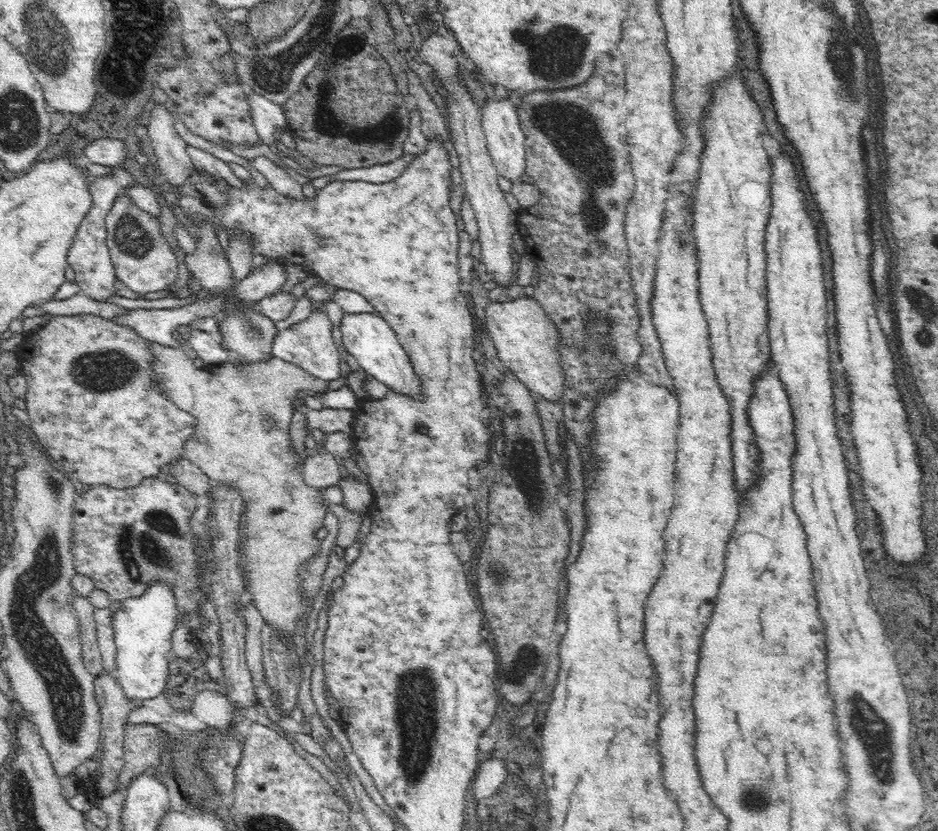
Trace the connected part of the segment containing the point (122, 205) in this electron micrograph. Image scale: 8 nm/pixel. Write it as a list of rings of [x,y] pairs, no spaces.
[[[118,200],[113,210],[105,218],[107,228],[107,245],[113,262],[117,280],[122,280],[132,292],[142,297],[150,292],[168,289],[177,280],[178,260],[164,242],[164,237],[152,215],[142,211],[129,200]]]

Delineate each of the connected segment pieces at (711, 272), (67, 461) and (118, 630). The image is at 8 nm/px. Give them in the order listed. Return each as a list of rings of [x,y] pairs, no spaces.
[[[739,73],[734,79],[719,85],[715,89],[715,98],[706,110],[703,126],[708,148],[702,156],[700,184],[698,184],[697,204],[694,211],[694,235],[698,243],[700,259],[700,301],[704,315],[710,323],[712,335],[712,355],[718,381],[724,393],[730,397],[732,405],[732,449],[734,449],[734,469],[736,469],[736,487],[740,491],[740,502],[755,484],[759,470],[760,450],[755,445],[755,436],[750,426],[747,408],[752,396],[752,382],[758,380],[770,356],[769,334],[767,327],[768,301],[766,300],[766,257],[765,234],[771,216],[771,160],[764,147],[762,136],[767,127],[762,122],[762,113],[752,98],[746,94]]]
[[[92,315],[54,316],[52,322],[38,330],[38,332],[24,333],[24,358],[22,361],[22,374],[27,380],[27,393],[25,401],[27,413],[30,417],[30,429],[34,432],[39,444],[48,452],[49,456],[59,465],[59,468],[72,480],[78,480],[86,486],[110,486],[116,490],[140,486],[144,478],[157,478],[160,470],[167,464],[181,460],[184,455],[184,442],[189,440],[194,432],[196,419],[172,404],[163,394],[151,388],[153,372],[151,371],[152,351],[148,349],[148,341],[140,338],[134,330],[127,326],[120,326],[114,319],[107,320]]]
[[[156,582],[156,584],[150,586],[143,595],[140,595],[140,598],[125,599],[119,609],[114,609],[111,622],[112,628],[114,629],[114,640],[116,641],[118,649],[116,654],[116,664],[118,665],[116,678],[117,682],[124,688],[128,699],[142,698],[142,700],[146,700],[146,702],[149,703],[152,698],[158,698],[161,694],[167,693],[167,681],[169,680],[168,676],[170,676],[170,662],[172,662],[172,658],[174,658],[174,642],[172,641],[172,638],[174,638],[174,632],[176,632],[176,628],[179,626],[179,622],[177,622],[177,614],[178,605],[176,597],[173,596],[173,586],[170,586],[169,582]]]

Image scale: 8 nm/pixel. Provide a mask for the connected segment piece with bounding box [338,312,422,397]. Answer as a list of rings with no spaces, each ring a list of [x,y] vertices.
[[[344,313],[338,325],[342,331],[343,344],[346,344],[346,348],[354,354],[358,364],[368,374],[372,374],[374,378],[378,378],[380,382],[390,386],[392,392],[404,393],[404,396],[410,397],[419,396],[422,383],[416,376],[409,356],[403,350],[388,321],[384,321],[383,318],[380,318],[380,315],[375,313]]]

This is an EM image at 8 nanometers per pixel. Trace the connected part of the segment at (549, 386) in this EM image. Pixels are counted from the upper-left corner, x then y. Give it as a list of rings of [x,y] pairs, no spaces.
[[[533,298],[512,300],[512,302],[491,302],[485,307],[486,327],[498,349],[498,357],[503,366],[516,375],[540,397],[561,400],[564,392],[564,377],[558,365],[558,346],[564,342],[562,331],[556,327]]]

